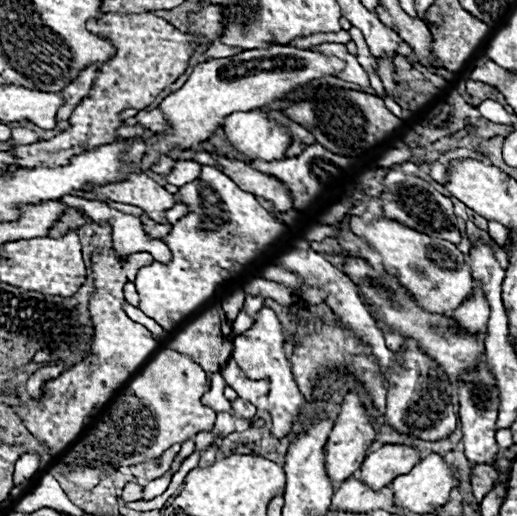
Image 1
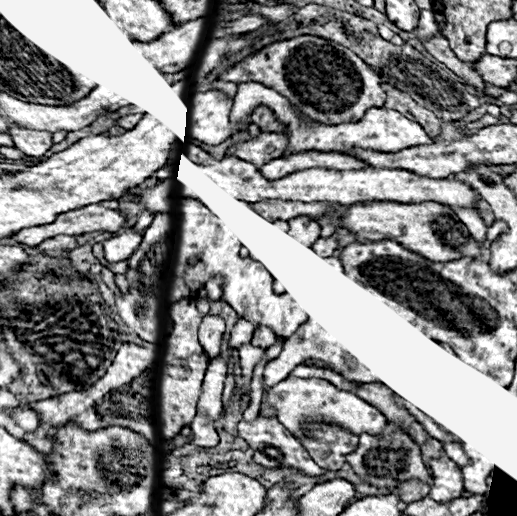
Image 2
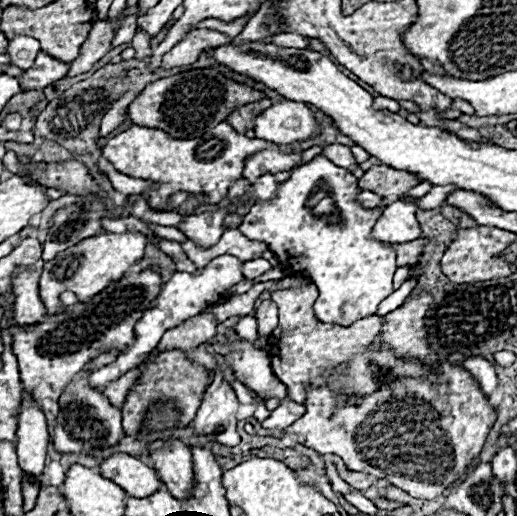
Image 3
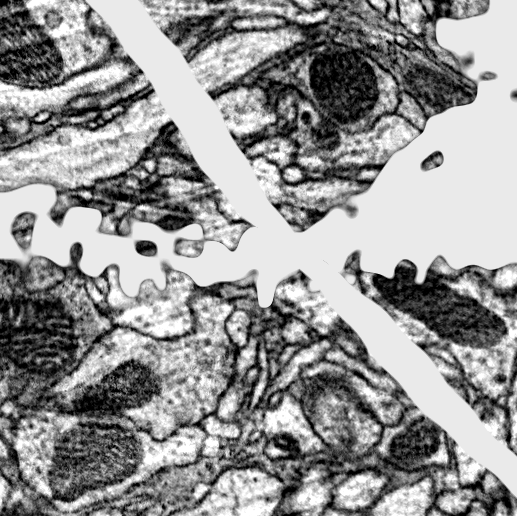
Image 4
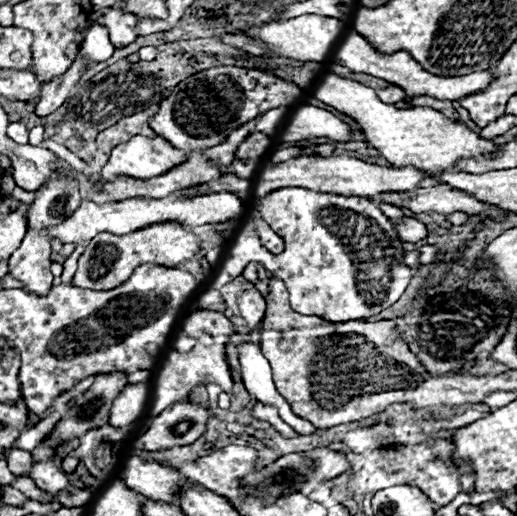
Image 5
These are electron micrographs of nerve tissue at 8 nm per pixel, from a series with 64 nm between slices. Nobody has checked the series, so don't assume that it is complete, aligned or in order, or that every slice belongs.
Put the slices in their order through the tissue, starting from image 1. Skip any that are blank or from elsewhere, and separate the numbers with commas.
1, 3, 4, 2, 5

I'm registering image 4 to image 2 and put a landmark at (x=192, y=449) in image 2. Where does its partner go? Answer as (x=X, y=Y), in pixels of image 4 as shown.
(x=214, y=441)

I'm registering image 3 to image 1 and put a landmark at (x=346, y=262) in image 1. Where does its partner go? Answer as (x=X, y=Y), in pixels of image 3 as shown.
(x=149, y=282)

